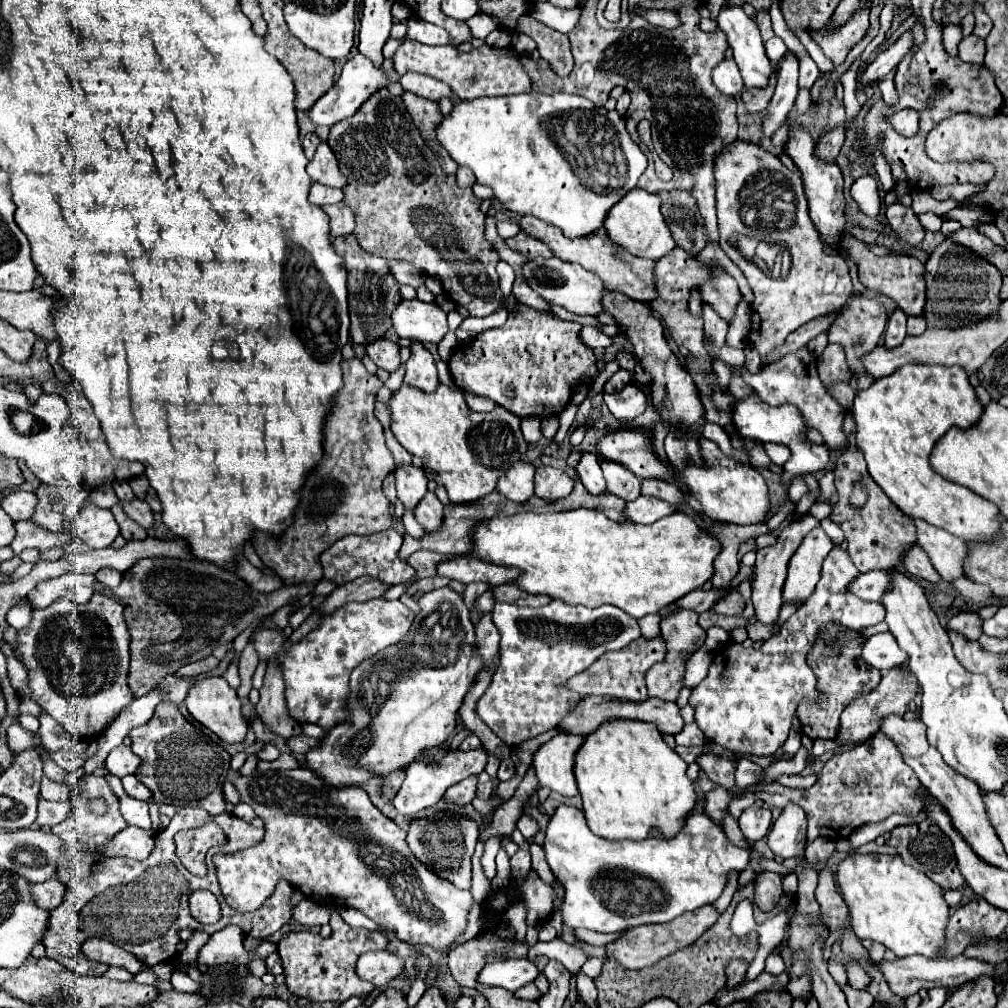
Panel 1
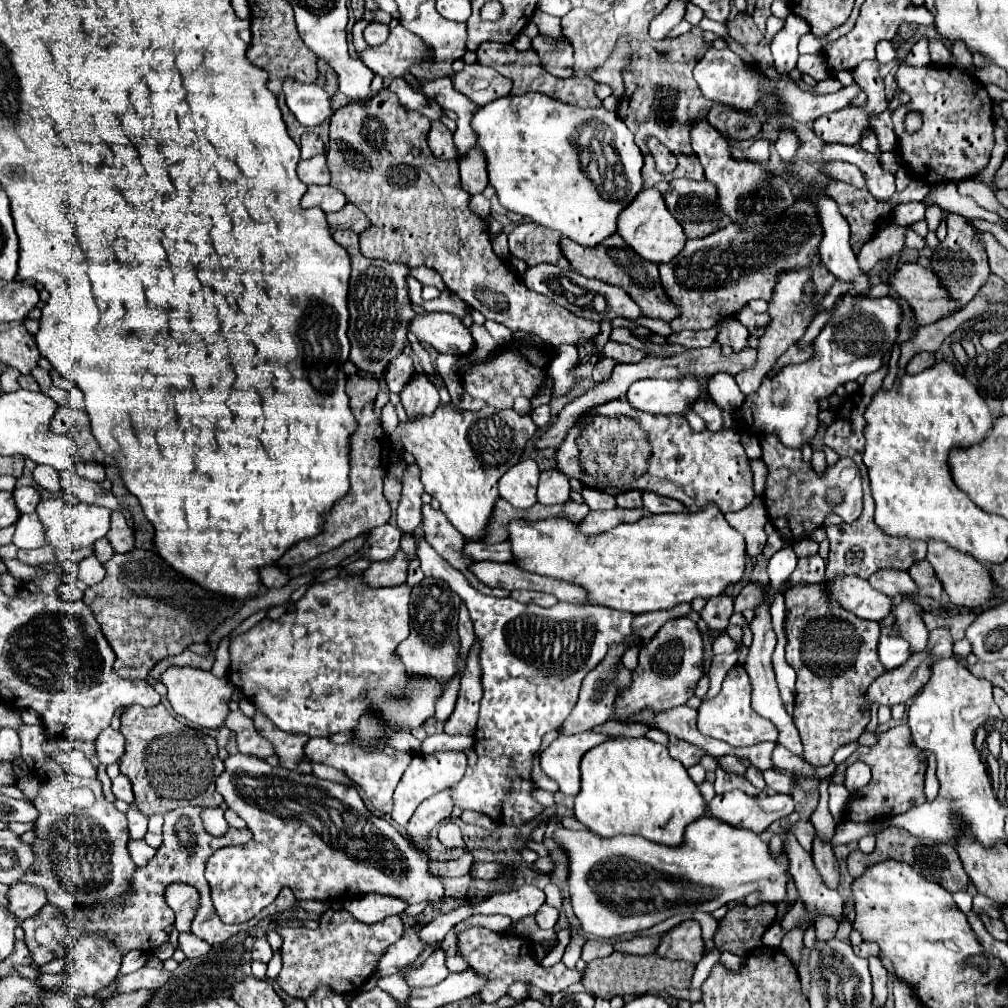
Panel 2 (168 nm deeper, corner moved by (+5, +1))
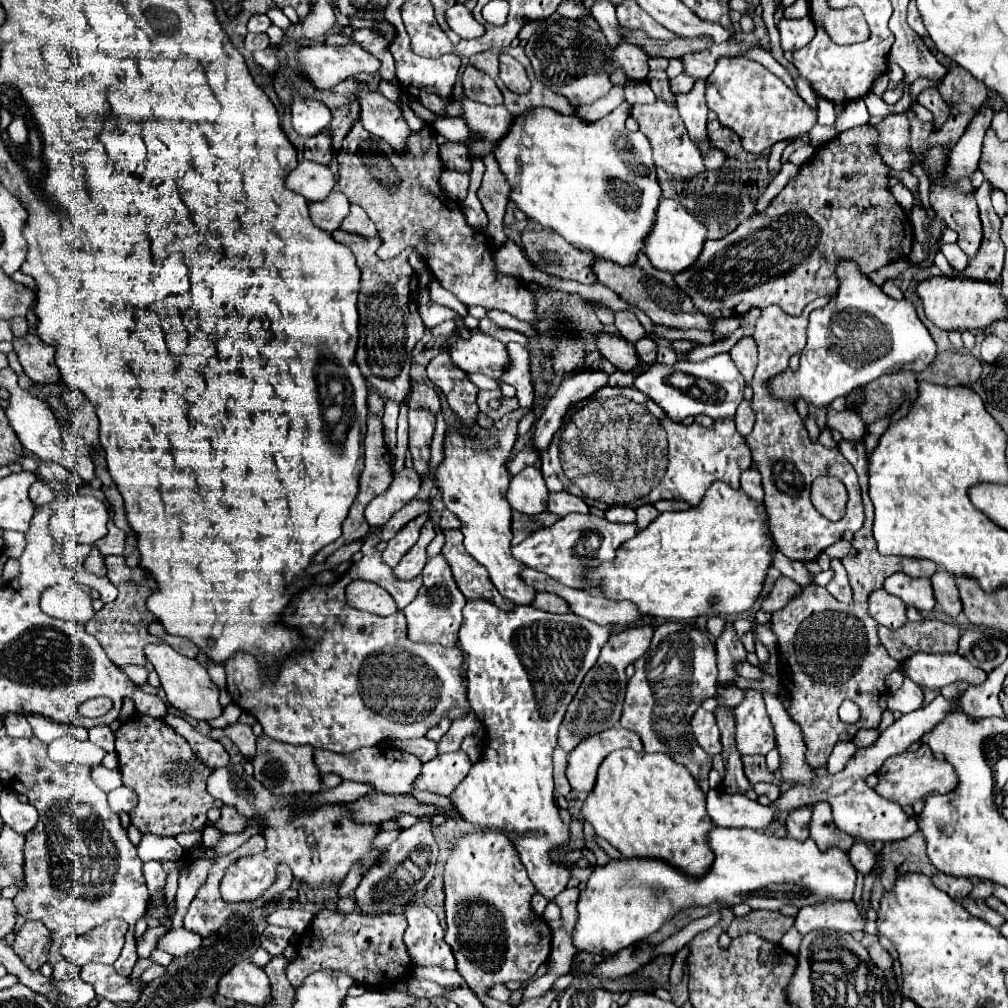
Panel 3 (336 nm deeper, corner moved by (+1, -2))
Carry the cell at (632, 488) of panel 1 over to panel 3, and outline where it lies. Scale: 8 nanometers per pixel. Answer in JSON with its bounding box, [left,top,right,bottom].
[636,505,660,531]

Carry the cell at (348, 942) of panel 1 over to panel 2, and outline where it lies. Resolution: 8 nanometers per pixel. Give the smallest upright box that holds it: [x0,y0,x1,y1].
[276,910,404,1000]

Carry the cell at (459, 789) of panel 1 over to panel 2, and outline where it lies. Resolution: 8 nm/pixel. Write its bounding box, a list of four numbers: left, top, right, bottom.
[406,790,454,850]

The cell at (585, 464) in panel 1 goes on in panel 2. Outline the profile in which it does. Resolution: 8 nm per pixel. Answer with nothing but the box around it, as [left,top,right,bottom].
[582,484,616,510]

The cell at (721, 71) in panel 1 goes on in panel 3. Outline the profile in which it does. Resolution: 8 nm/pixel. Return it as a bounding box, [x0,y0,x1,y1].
[706,57,816,153]

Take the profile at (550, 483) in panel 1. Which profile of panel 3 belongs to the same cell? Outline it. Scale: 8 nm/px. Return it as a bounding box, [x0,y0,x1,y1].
[548,491,590,517]

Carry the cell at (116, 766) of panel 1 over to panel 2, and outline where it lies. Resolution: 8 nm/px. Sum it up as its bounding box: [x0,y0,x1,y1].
[96,730,124,766]

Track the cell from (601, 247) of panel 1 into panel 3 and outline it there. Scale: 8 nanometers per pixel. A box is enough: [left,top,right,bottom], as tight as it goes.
[594,253,714,331]

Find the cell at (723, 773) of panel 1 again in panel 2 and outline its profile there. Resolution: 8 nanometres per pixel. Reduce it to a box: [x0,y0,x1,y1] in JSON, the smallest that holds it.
[716,756,750,774]

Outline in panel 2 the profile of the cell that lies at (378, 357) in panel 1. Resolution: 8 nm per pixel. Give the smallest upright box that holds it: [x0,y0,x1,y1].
[384,352,414,394]

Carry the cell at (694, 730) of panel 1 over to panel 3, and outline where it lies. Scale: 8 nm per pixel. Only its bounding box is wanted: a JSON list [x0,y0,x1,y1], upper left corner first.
[568,727,642,793]

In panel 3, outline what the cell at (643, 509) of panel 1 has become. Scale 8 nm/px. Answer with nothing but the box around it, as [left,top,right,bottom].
[512,513,638,591]

